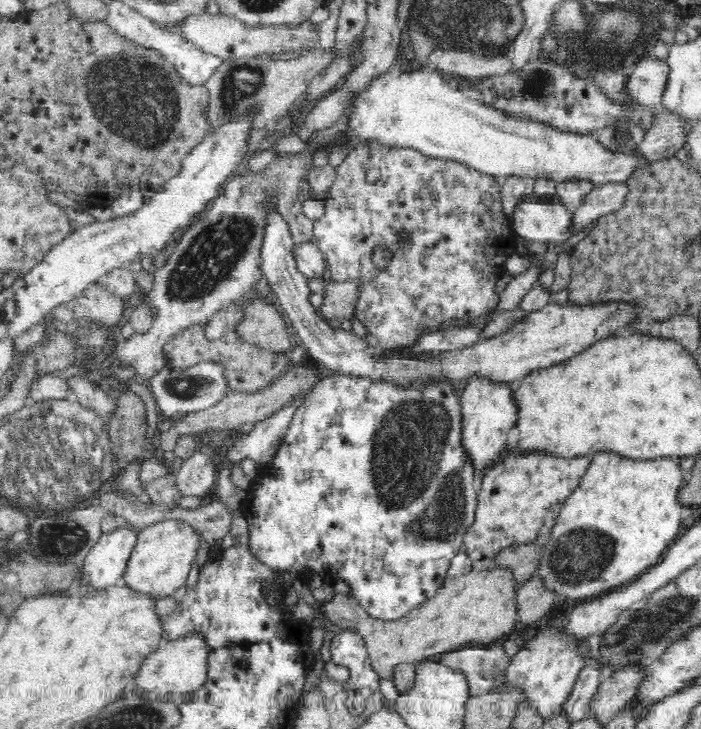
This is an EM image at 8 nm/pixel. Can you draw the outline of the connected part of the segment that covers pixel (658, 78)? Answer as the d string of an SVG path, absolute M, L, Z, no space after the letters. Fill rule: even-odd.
M654 56L639 59L631 67L628 76L630 97L644 107L656 109L662 103L662 96L670 78L670 65L666 60Z

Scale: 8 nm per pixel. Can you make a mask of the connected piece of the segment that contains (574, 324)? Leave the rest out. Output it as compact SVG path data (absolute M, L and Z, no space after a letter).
M271 212L269 215L269 224L264 236L264 242L262 244L262 272L265 279L265 284L268 285L270 291L273 292L273 298L275 303L282 311L290 318L290 322L298 334L298 338L302 340L303 348L306 351L306 355L309 361L316 364L318 367L326 373L335 373L346 376L369 376L372 379L392 379L396 383L402 385L406 384L424 384L430 377L446 376L450 379L452 387L457 390L460 382L468 381L472 375L484 375L484 377L493 377L499 381L509 381L513 385L516 385L521 380L524 380L533 371L537 371L541 368L548 368L554 366L556 363L568 360L573 356L578 356L581 352L584 352L586 348L590 348L592 344L600 342L600 340L608 339L609 337L617 336L621 333L628 333L632 324L638 318L638 314L642 312L640 304L628 299L612 299L609 301L596 301L595 303L586 303L581 305L568 301L567 304L557 304L554 301L546 304L541 309L527 312L525 318L508 329L505 333L494 337L480 338L478 342L462 348L460 350L452 350L446 352L434 353L433 357L429 358L398 358L392 356L392 358L379 358L379 354L382 349L375 345L369 338L362 338L360 335L356 335L353 331L346 331L343 329L332 328L330 326L330 320L326 320L319 308L314 308L312 302L310 302L310 296L312 296L312 290L310 290L309 279L298 270L296 264L296 257L294 257L294 246L292 235L290 234L287 224L282 221L282 217L278 213Z

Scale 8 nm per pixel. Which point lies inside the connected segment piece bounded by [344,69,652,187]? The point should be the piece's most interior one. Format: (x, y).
(417, 109)

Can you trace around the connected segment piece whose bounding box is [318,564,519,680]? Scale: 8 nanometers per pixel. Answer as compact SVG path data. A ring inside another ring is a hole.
M494 564L481 571L473 568L459 577L446 577L438 592L398 620L373 618L354 595L337 595L320 604L318 611L323 614L325 623L336 624L340 630L353 629L364 638L371 664L381 680L392 677L393 669L403 663L426 661L436 654L458 651L472 642L487 645L507 639L519 627L516 582L510 567Z

